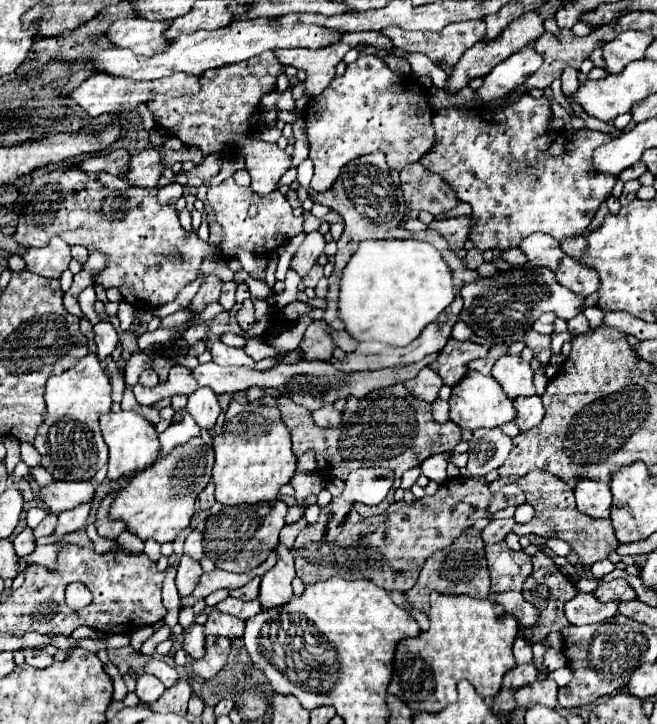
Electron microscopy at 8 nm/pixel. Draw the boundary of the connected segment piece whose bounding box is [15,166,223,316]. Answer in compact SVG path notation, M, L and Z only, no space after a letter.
M61 166L53 172L47 172L43 176L35 178L29 186L29 194L25 198L25 204L23 204L23 210L19 216L15 240L19 244L23 244L25 248L37 246L41 232L57 234L71 246L81 244L89 252L93 252L93 250L105 252L111 258L111 262L95 278L95 282L103 284L105 288L111 288L111 286L119 288L119 292L123 294L123 300L129 302L131 306L135 306L137 310L153 310L159 304L167 304L167 302L175 300L177 294L187 284L195 282L201 276L205 278L205 282L201 284L195 298L189 302L189 310L193 310L195 316L201 316L201 312L211 302L219 300L223 280L219 280L219 276L215 276L215 274L201 274L201 264L211 254L209 242L199 240L199 236L193 232L187 234L179 224L175 206L161 206L157 202L155 190L127 186L127 180L123 180L119 176L105 174L105 172L99 172L99 174L83 172L83 170L77 170L75 166Z

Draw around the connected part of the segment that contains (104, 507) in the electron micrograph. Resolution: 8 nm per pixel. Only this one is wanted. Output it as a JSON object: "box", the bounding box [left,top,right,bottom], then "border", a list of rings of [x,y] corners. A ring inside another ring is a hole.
{"box":[95,490,125,538],"border":[[[119,490],[107,494],[107,496],[103,498],[99,510],[97,510],[97,522],[95,522],[95,526],[97,526],[99,536],[103,536],[103,538],[117,538],[117,536],[125,530],[125,522],[113,520],[113,518],[109,516],[109,508],[111,508],[111,502],[115,500],[117,492],[119,492]]]}

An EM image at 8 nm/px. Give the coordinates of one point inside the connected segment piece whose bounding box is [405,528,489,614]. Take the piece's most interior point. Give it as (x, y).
(460, 569)

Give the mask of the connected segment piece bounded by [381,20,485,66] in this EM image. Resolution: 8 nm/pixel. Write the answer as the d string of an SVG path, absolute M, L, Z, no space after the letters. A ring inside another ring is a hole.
M465 20L453 22L437 34L423 34L423 32L407 32L401 28L385 28L381 30L397 48L407 52L421 52L427 54L435 64L447 62L455 66L457 60L473 48L477 42L485 38L485 22L483 20Z

